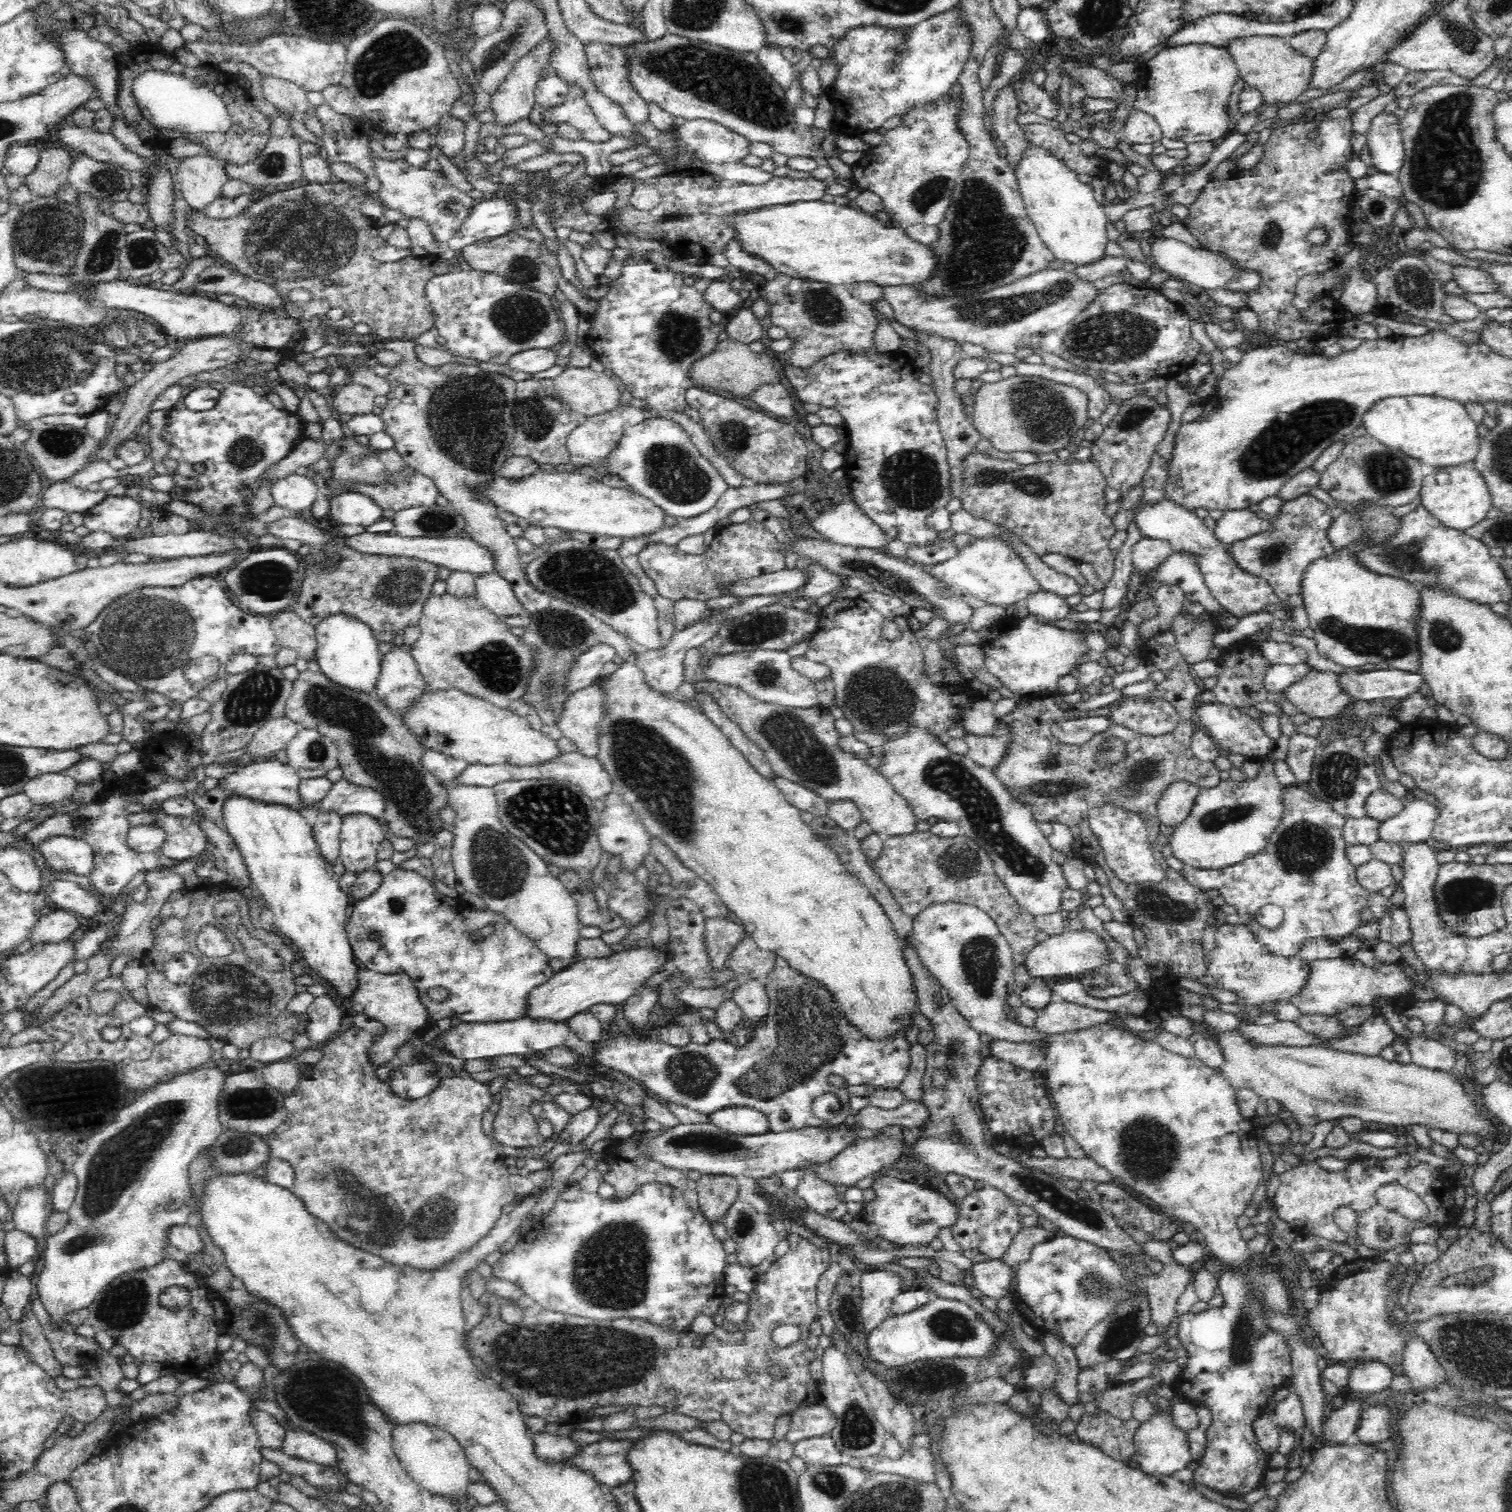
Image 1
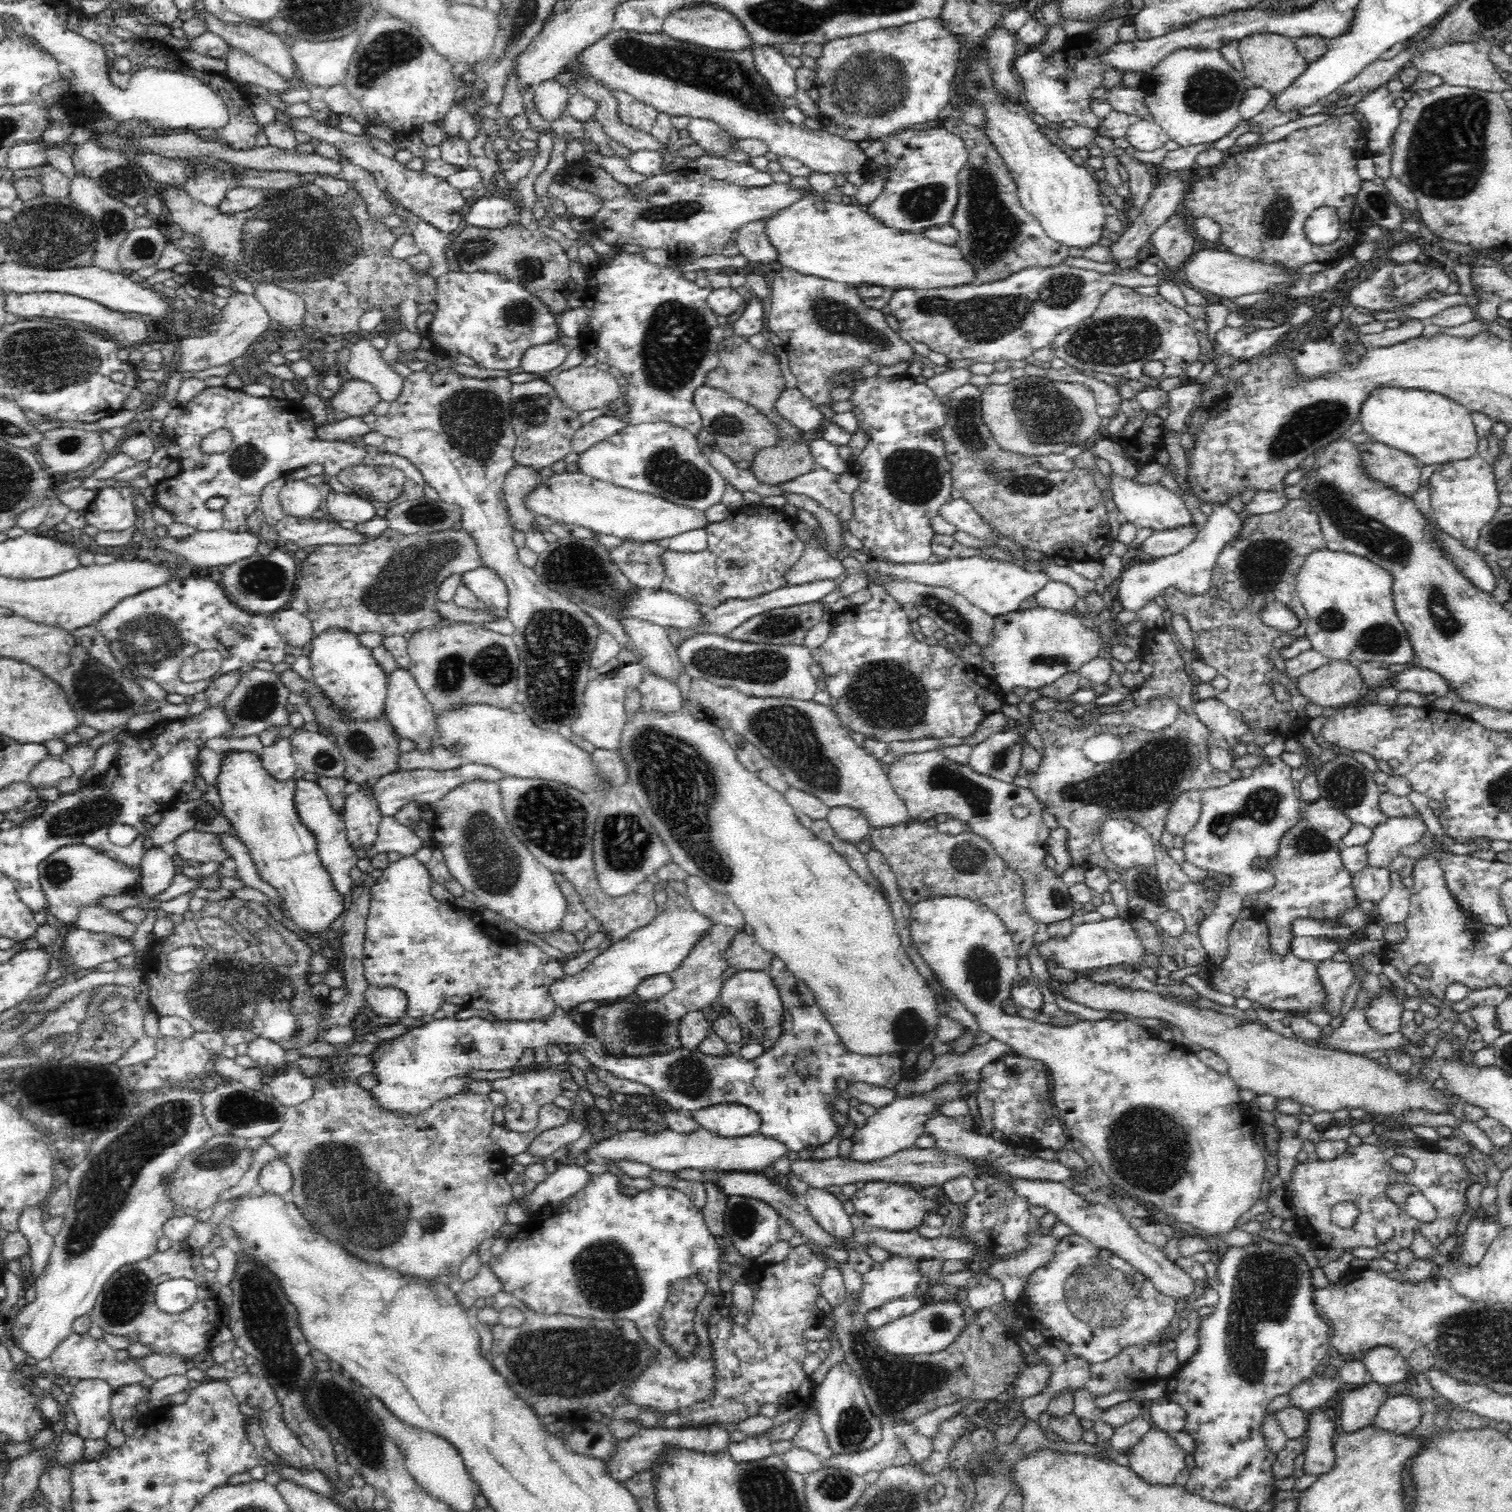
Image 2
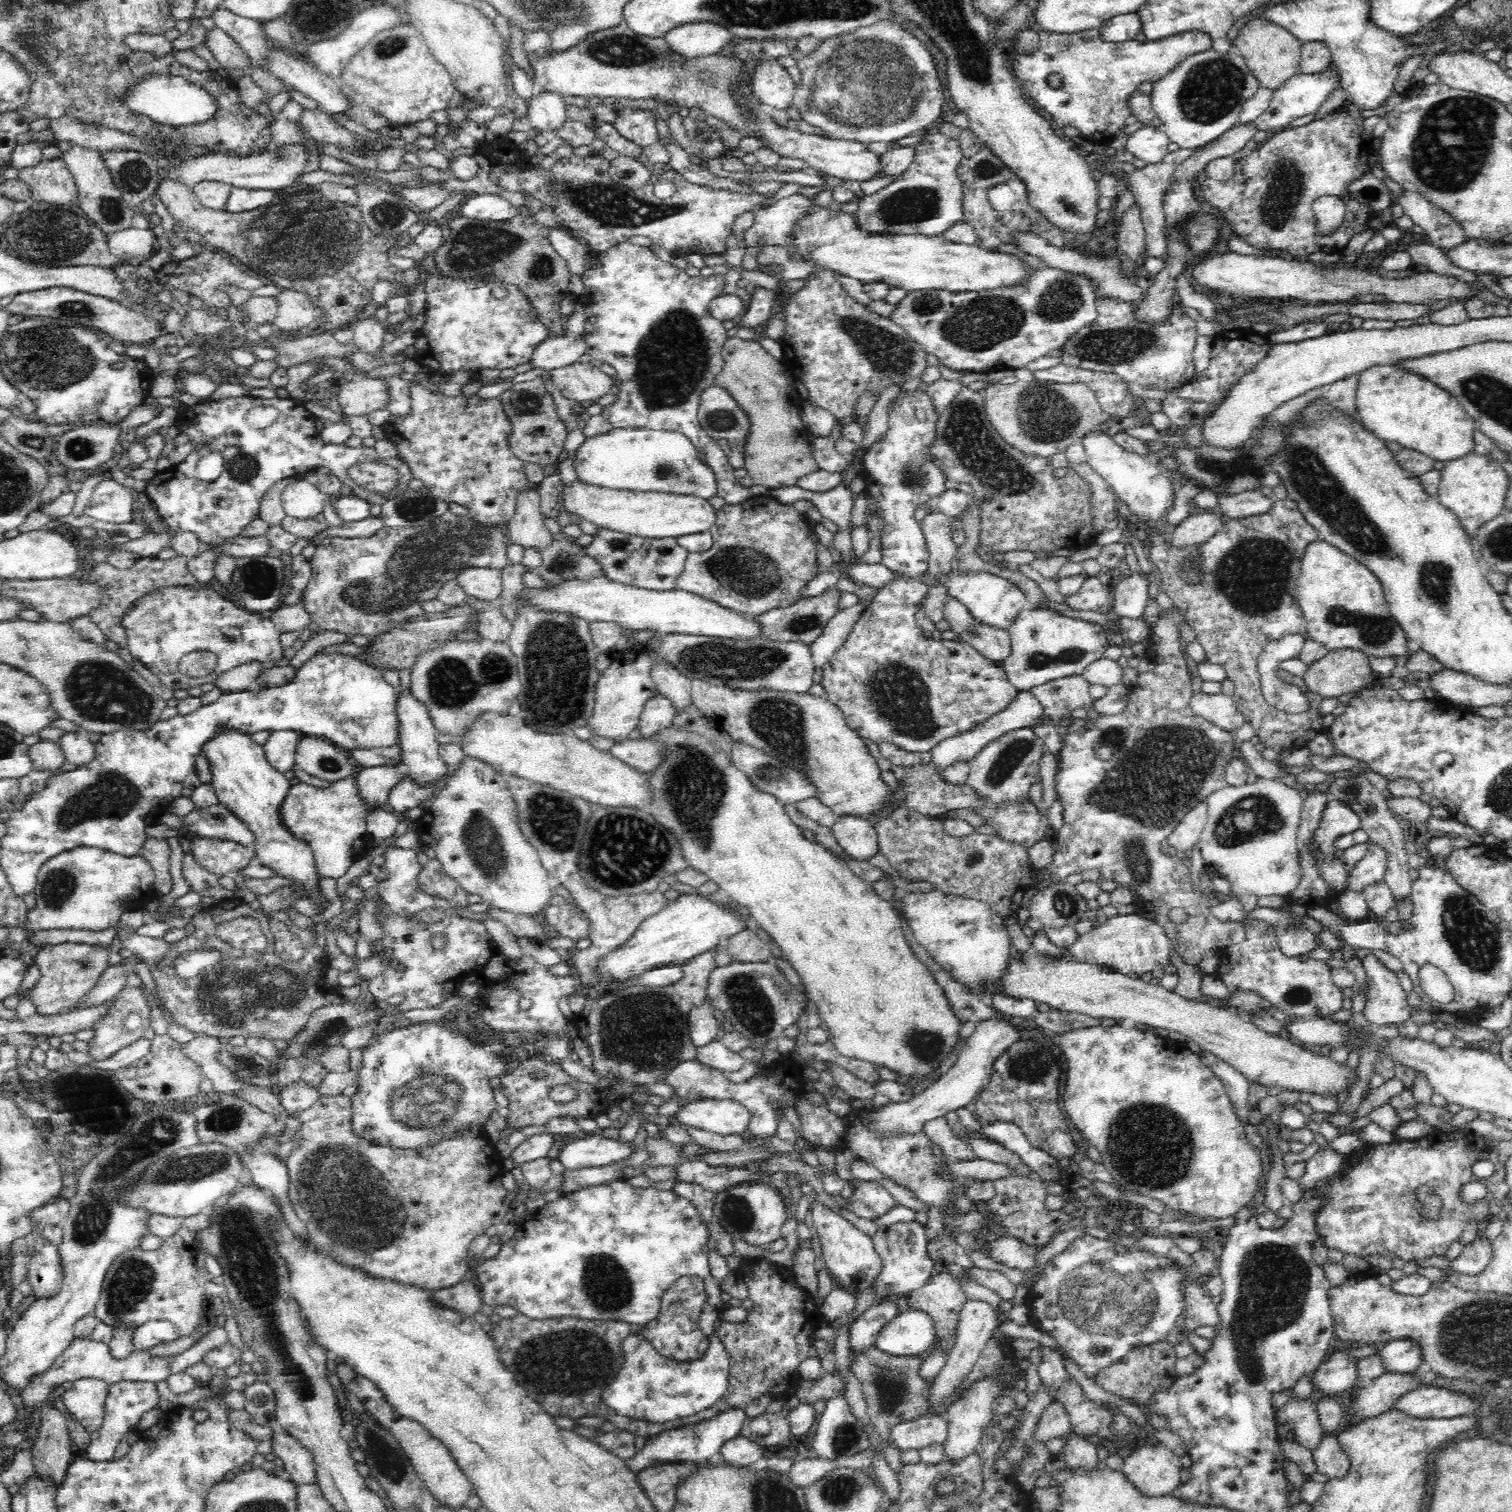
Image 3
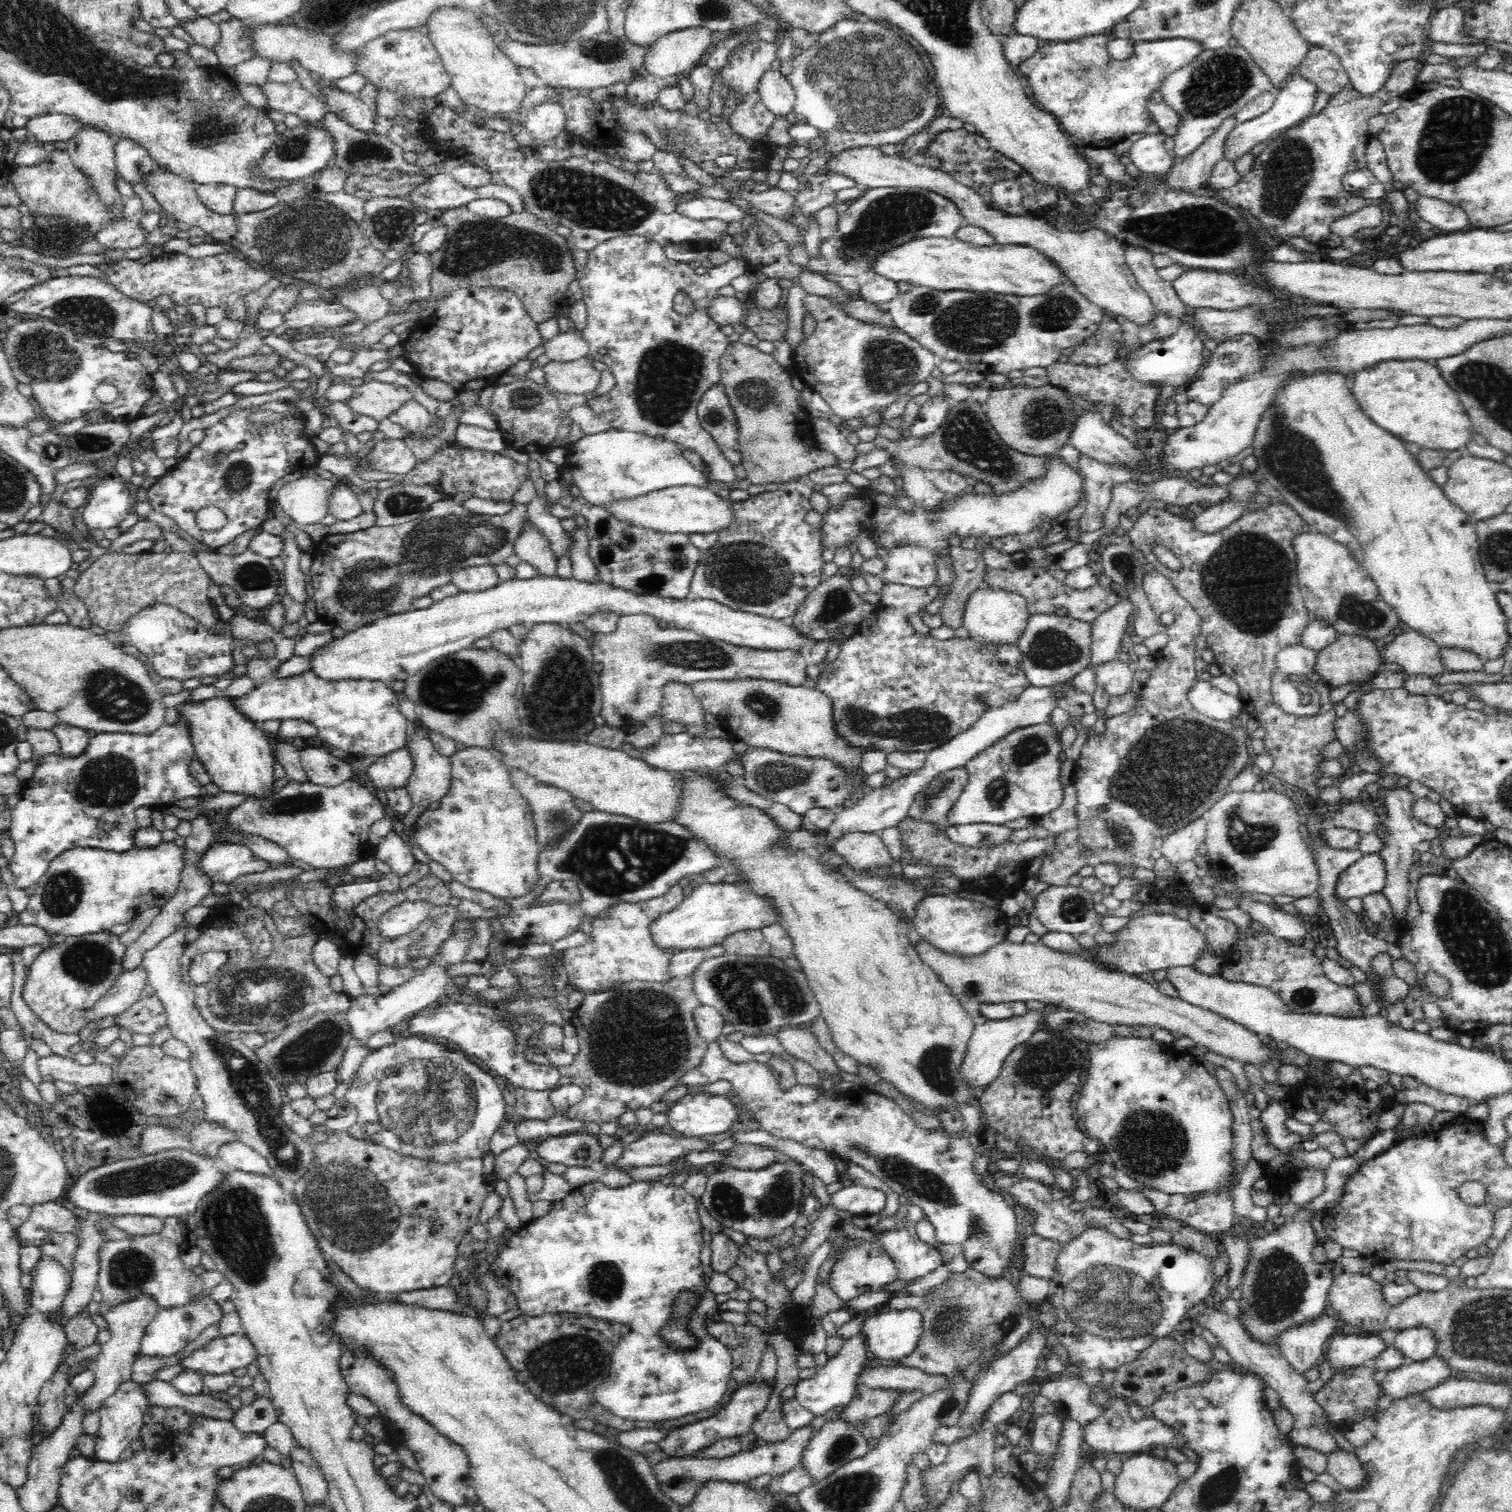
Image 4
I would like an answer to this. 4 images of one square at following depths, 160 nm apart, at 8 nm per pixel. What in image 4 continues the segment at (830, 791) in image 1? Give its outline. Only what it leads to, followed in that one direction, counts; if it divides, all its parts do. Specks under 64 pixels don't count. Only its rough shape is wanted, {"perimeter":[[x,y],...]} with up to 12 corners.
{"perimeter":[[769,680],[691,684],[736,739],[845,774],[852,808],[863,758],[821,690]]}

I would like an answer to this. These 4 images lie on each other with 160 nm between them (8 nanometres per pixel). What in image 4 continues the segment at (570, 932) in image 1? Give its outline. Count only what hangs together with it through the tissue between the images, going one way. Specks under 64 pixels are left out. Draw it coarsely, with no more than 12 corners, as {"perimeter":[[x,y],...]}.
{"perimeter":[[490,748],[450,758],[411,832],[498,900],[540,882],[528,802]]}

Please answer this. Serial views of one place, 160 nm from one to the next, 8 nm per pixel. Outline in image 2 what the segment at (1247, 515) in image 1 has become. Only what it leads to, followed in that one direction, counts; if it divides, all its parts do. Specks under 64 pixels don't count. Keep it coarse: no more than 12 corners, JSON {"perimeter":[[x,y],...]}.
{"perimeter":[[1216,506],[1180,552],[1124,568],[1123,609],[1138,612],[1170,586],[1206,594],[1220,551],[1245,519]]}

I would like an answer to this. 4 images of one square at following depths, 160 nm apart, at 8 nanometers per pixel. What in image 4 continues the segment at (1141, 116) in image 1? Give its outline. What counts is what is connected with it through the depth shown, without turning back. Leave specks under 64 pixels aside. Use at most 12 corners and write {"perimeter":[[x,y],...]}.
{"perimeter":[[1162,132],[1144,134],[1128,156],[1142,172],[1166,174],[1174,163]]}

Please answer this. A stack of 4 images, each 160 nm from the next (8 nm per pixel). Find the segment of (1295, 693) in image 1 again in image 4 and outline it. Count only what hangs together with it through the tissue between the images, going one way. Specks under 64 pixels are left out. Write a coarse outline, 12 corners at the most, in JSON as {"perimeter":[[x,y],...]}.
{"perimeter":[[1337,636],[1312,671],[1334,689],[1370,683],[1382,666],[1375,643]]}

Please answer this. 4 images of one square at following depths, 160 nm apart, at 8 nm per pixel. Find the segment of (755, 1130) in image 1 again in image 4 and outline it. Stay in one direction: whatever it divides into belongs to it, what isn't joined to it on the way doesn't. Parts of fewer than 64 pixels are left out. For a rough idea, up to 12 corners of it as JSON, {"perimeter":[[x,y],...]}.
{"perimeter":[[686,1093],[666,1128],[686,1137],[728,1132],[738,1109],[726,1095]]}

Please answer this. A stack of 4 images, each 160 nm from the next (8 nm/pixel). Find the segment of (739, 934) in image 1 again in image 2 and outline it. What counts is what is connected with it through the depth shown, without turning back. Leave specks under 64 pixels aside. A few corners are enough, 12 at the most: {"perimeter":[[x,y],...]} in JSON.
{"perimeter":[[710,925],[650,1003],[588,1012],[610,1053],[682,1047],[677,1026],[719,999],[738,929]]}

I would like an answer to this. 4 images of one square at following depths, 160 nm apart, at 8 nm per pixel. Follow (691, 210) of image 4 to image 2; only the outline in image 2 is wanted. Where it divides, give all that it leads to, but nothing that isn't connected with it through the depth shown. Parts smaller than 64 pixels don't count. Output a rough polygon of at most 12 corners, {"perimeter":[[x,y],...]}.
{"perimeter":[[765,218],[739,230],[734,246],[750,264],[770,266],[777,253],[764,233]]}

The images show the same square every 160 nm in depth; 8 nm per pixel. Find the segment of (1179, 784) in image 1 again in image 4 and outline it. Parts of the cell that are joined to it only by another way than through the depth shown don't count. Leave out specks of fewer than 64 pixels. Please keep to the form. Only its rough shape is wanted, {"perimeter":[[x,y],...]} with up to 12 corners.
{"perimeter":[[1202,816],[1164,838],[1159,850],[1179,867],[1205,842]]}

